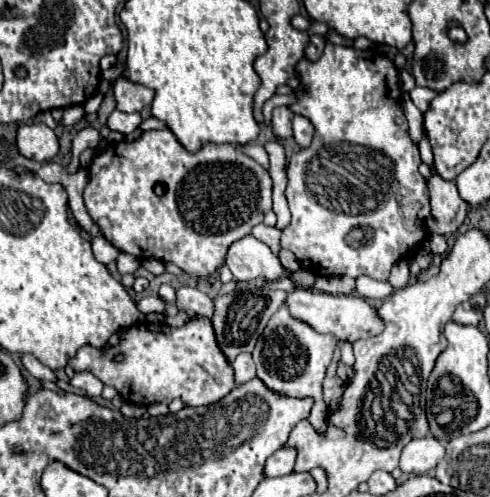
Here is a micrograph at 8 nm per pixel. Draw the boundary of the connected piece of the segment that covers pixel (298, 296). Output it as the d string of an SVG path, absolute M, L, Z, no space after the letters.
M296 289L286 295L284 305L296 317L298 321L304 321L318 333L332 333L340 341L356 341L356 339L366 339L384 329L378 313L374 307L370 307L364 299L356 295L330 295L330 293L320 293L320 291L304 291Z

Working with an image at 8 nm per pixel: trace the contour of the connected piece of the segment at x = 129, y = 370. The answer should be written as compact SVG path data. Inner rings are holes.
M208 317L190 319L182 327L148 321L136 323L120 331L120 339L114 347L80 347L78 353L68 359L68 365L76 373L94 373L104 385L114 387L124 401L138 405L170 403L174 399L182 399L184 405L190 407L214 405L236 387L234 371L216 345ZM116 355L122 355L122 359L116 361Z

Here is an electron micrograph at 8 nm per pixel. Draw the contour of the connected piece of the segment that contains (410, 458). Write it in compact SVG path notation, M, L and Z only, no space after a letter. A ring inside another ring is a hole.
M432 435L410 441L400 457L400 471L406 475L424 475L432 471L444 457L444 445Z

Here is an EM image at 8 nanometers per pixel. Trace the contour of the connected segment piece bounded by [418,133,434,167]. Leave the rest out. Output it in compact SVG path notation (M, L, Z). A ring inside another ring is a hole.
M424 133L424 137L420 139L420 143L418 143L418 149L420 149L422 161L424 161L428 167L432 167L432 161L434 161L434 157L432 157L432 147L430 147L430 141L428 141L428 135L426 135L426 133Z

